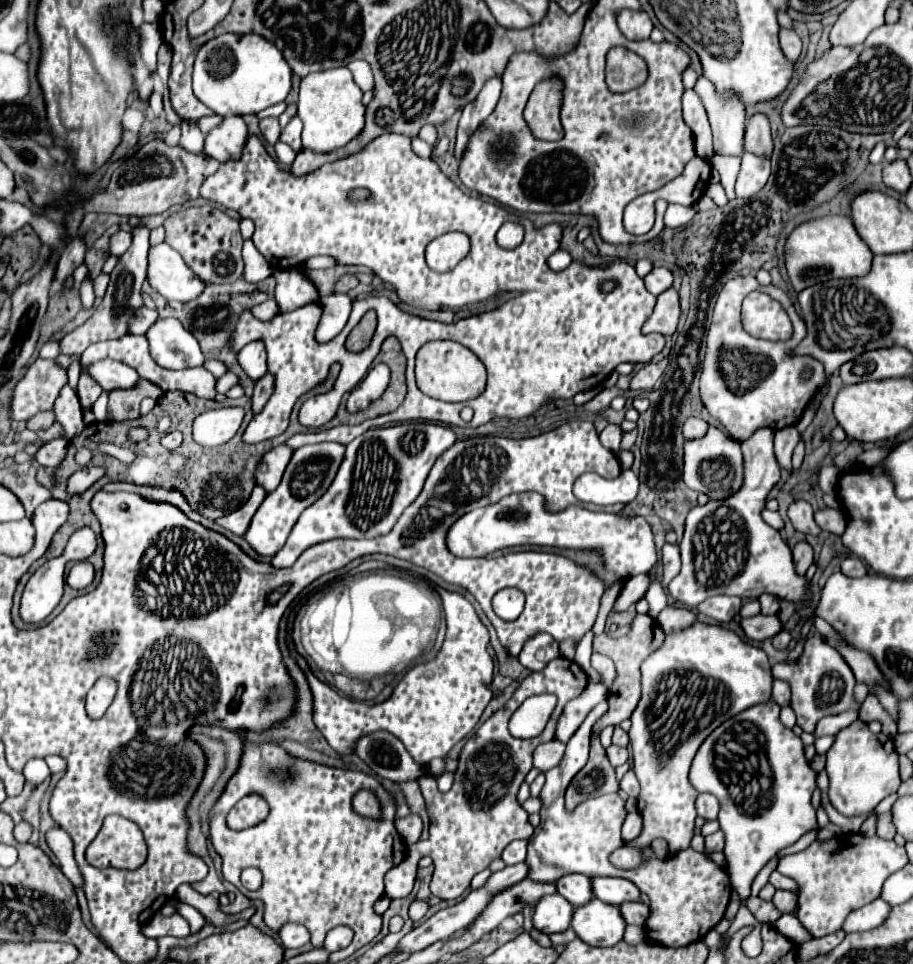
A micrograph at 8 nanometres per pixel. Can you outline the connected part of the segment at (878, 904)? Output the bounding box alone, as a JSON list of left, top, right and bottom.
[842,898,892,932]

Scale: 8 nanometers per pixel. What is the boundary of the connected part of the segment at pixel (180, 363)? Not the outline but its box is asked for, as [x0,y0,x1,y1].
[146,318,204,370]

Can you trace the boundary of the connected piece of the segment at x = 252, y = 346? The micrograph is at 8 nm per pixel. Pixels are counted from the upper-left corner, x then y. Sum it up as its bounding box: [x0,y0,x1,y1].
[238,340,266,378]

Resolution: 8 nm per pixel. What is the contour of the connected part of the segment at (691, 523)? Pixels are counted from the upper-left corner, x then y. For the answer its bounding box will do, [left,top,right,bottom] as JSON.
[668,428,808,608]

